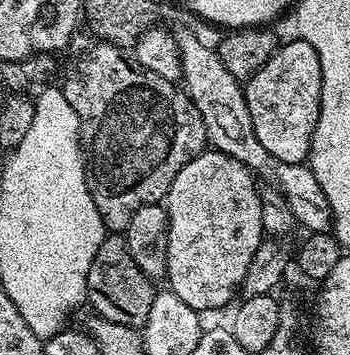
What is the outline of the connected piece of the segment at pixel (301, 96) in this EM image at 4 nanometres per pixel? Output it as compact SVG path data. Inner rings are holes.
M306 40L281 44L277 52L267 58L263 70L244 81L247 110L251 110L251 126L255 130L255 138L263 142L267 154L288 164L305 164L308 161L309 147L319 122L322 86L319 54L315 54L315 46Z

